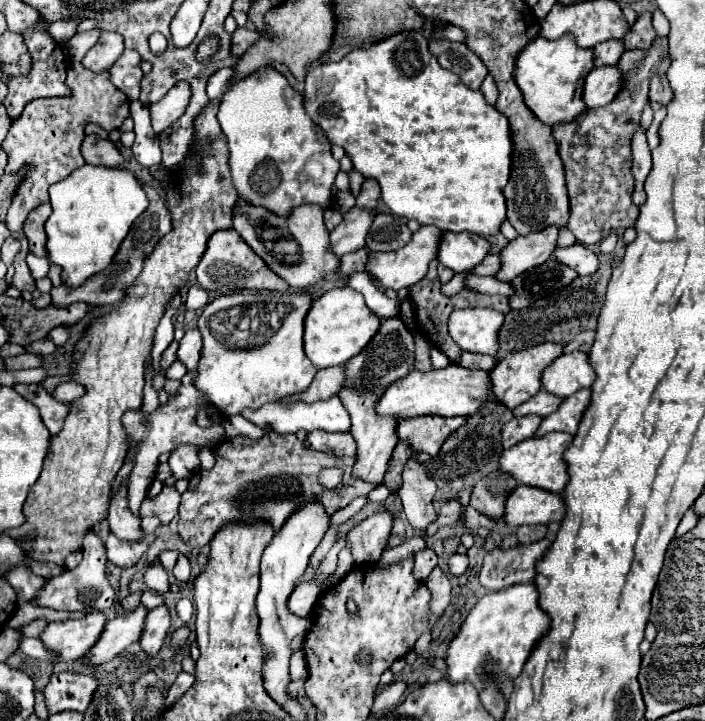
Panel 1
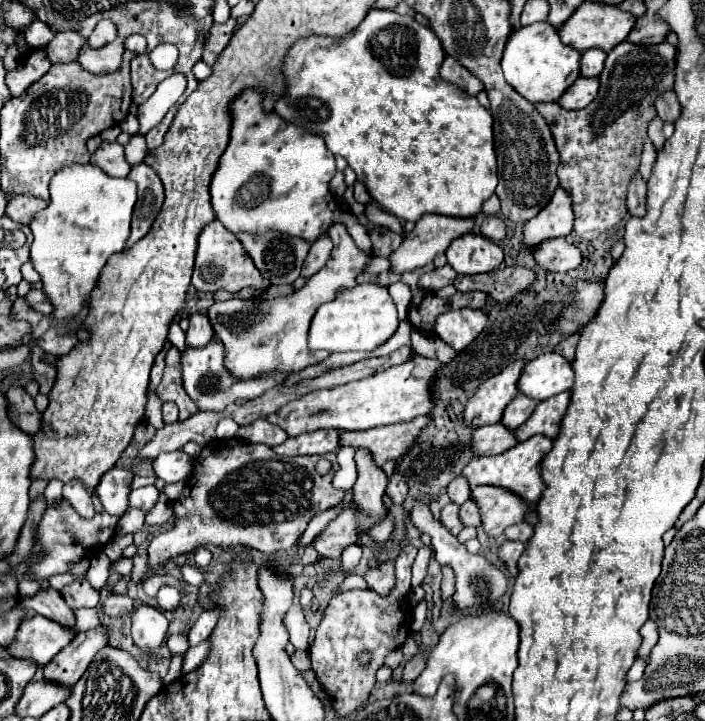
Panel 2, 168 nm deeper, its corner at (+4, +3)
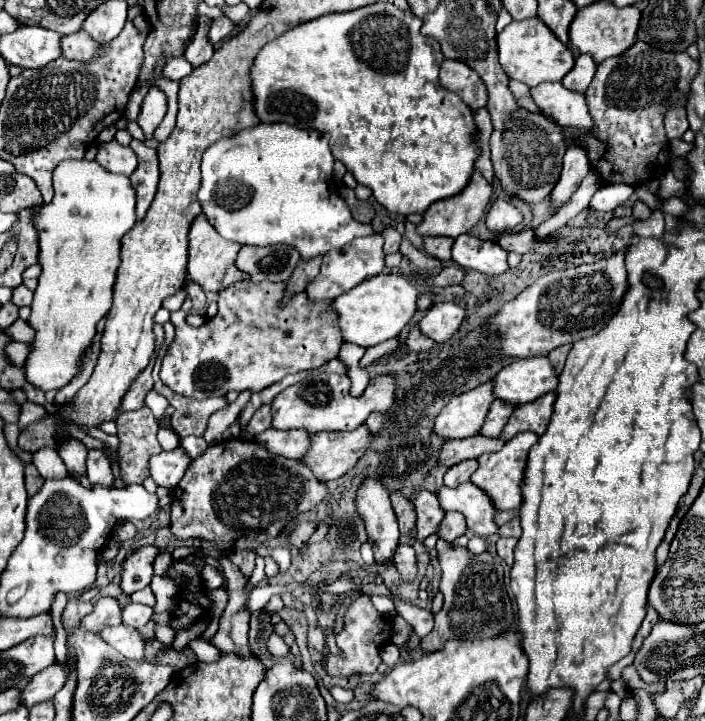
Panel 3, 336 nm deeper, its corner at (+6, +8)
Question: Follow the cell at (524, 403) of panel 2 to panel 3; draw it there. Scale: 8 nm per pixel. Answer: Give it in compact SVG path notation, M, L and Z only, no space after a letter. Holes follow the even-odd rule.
M494 400L494 404L490 406L490 412L488 412L488 416L486 416L486 422L484 422L480 434L492 436L492 438L500 436L500 432L502 432L502 428L506 426L508 418L512 416L514 408L516 408L514 404L506 404L506 402L502 402L502 400Z

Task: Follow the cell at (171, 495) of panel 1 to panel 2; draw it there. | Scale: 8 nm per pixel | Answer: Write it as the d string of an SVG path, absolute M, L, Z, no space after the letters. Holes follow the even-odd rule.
M160 493L160 501L156 503L156 509L146 517L146 525L164 525L172 517L172 503Z

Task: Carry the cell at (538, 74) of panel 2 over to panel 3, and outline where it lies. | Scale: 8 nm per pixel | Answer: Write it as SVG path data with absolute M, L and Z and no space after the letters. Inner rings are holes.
M540 18L510 22L498 36L498 52L506 76L510 80L524 82L530 88L542 82L560 82L574 66L572 50L564 42L560 42Z

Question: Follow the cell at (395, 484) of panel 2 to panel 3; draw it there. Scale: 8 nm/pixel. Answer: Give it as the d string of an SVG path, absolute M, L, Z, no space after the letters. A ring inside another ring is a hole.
M392 492L390 494L390 500L392 500L392 508L394 508L396 516L398 516L400 532L408 532L414 526L414 522L416 522L414 506L400 492Z

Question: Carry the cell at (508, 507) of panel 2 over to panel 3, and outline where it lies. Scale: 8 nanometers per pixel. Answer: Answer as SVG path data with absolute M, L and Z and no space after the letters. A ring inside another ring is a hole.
M464 482L458 488L442 486L436 494L438 494L440 506L446 512L456 510L466 516L468 528L474 534L488 538L498 532L498 526L494 522L498 510L494 506L494 502L490 500L490 496L484 490L480 490L476 484Z

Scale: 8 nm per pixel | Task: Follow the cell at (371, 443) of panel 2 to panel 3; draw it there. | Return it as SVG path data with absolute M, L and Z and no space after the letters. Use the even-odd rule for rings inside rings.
M362 424L350 432L318 432L312 436L310 454L306 454L302 460L306 460L310 468L314 468L314 474L320 480L336 480L356 466L356 462L364 456L366 448L370 446L370 442L372 442L372 434L368 424Z

